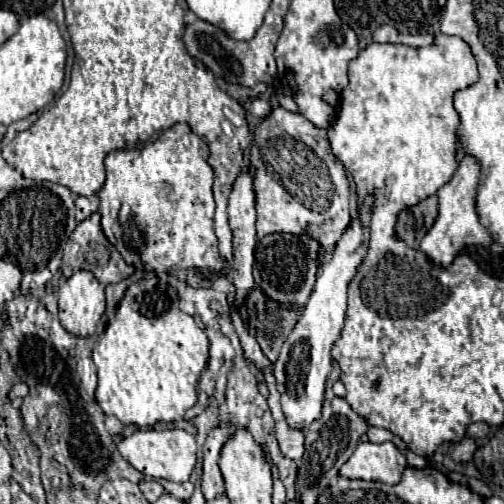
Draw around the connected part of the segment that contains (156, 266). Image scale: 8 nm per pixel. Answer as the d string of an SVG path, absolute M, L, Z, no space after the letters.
M174 124L154 144L142 150L114 150L106 156L106 182L98 192L102 230L124 262L136 270L166 272L184 280L192 288L212 288L224 266L214 234L214 170L208 164L208 144L192 132L188 124Z

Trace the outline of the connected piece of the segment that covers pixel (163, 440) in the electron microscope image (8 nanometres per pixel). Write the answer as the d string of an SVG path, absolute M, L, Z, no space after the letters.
M136 430L118 442L118 450L130 466L154 480L164 478L172 482L186 482L196 464L196 440L184 430Z

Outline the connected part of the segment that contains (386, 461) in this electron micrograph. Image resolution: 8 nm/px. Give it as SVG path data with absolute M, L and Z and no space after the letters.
M360 442L348 462L340 468L340 474L346 478L398 484L406 468L406 456L392 442Z

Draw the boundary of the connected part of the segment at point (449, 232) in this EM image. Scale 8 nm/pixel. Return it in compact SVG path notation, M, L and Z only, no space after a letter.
M466 154L460 160L458 170L454 172L452 180L446 182L440 190L438 190L438 206L440 206L440 214L438 220L434 222L434 226L430 228L430 232L424 236L420 250L426 252L434 262L442 264L442 266L450 266L452 260L456 258L456 254L464 248L464 246L484 246L490 248L492 246L492 236L490 232L480 224L478 220L478 212L476 212L476 194L478 194L478 184L480 184L480 162L476 156Z

